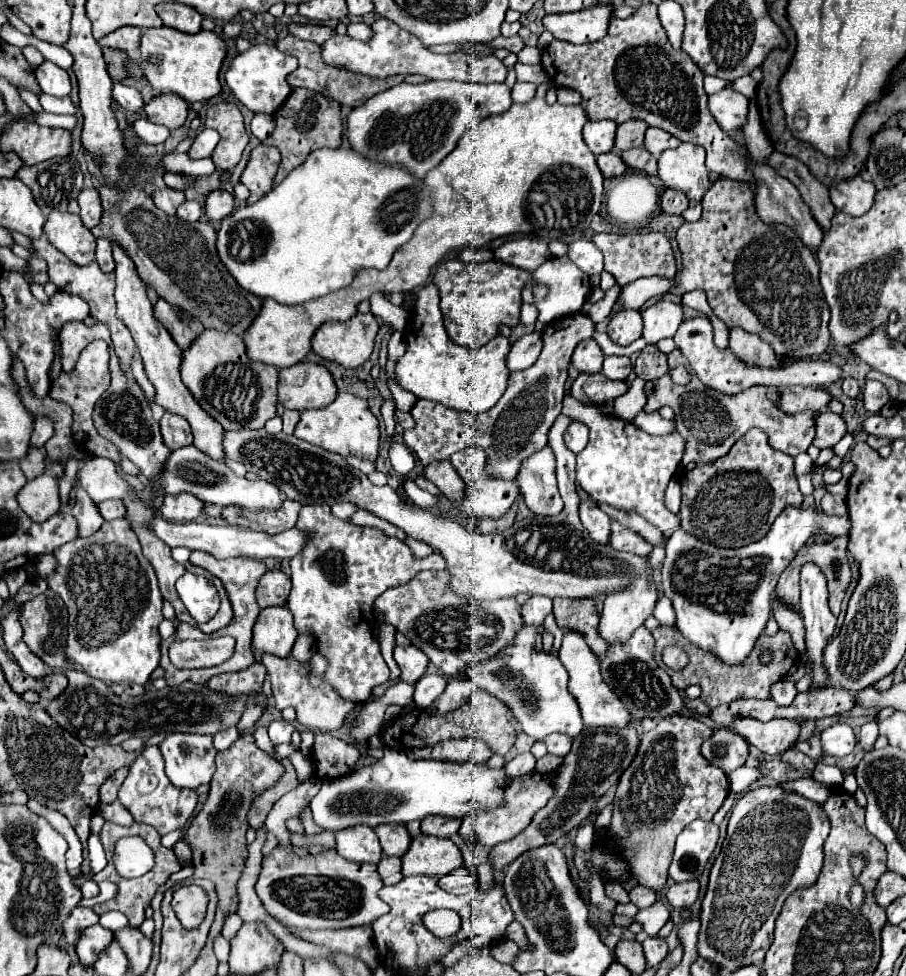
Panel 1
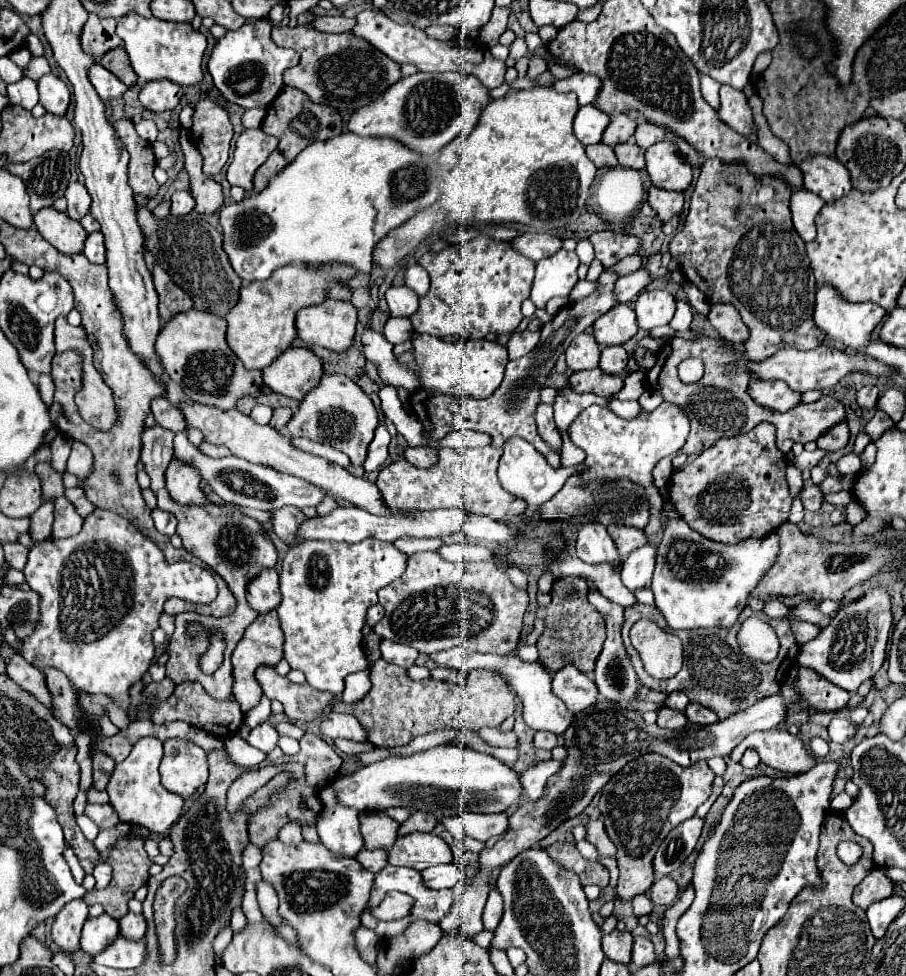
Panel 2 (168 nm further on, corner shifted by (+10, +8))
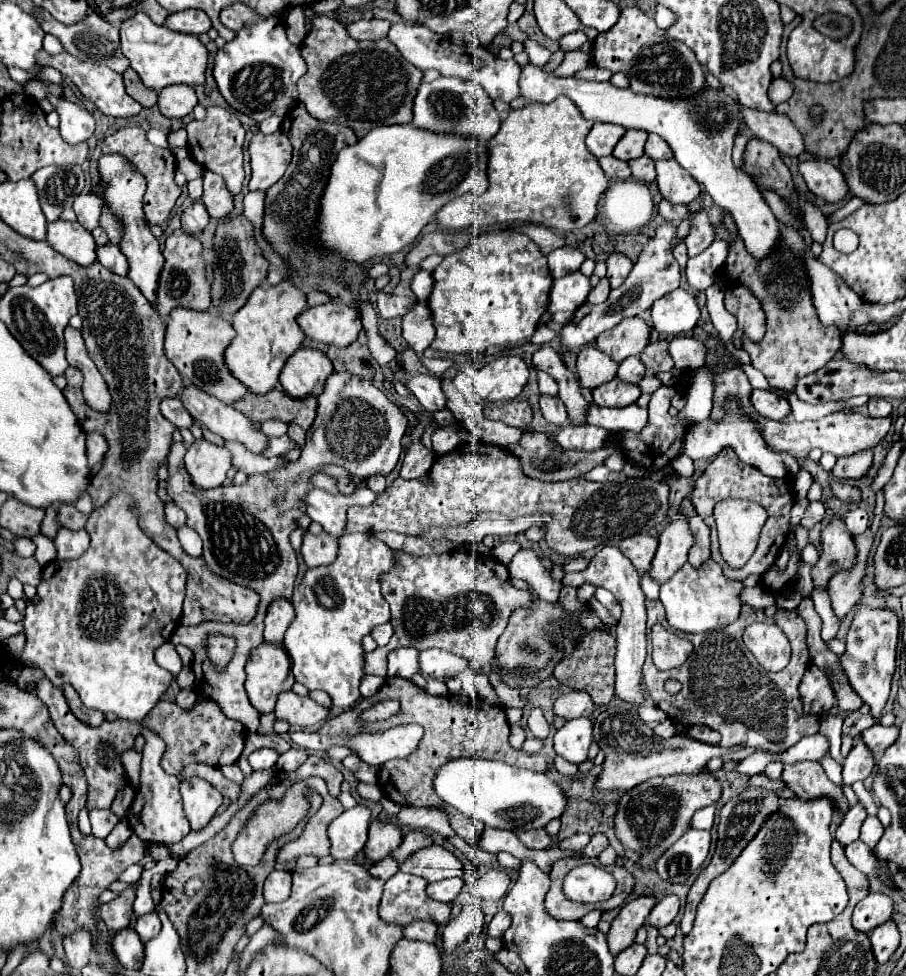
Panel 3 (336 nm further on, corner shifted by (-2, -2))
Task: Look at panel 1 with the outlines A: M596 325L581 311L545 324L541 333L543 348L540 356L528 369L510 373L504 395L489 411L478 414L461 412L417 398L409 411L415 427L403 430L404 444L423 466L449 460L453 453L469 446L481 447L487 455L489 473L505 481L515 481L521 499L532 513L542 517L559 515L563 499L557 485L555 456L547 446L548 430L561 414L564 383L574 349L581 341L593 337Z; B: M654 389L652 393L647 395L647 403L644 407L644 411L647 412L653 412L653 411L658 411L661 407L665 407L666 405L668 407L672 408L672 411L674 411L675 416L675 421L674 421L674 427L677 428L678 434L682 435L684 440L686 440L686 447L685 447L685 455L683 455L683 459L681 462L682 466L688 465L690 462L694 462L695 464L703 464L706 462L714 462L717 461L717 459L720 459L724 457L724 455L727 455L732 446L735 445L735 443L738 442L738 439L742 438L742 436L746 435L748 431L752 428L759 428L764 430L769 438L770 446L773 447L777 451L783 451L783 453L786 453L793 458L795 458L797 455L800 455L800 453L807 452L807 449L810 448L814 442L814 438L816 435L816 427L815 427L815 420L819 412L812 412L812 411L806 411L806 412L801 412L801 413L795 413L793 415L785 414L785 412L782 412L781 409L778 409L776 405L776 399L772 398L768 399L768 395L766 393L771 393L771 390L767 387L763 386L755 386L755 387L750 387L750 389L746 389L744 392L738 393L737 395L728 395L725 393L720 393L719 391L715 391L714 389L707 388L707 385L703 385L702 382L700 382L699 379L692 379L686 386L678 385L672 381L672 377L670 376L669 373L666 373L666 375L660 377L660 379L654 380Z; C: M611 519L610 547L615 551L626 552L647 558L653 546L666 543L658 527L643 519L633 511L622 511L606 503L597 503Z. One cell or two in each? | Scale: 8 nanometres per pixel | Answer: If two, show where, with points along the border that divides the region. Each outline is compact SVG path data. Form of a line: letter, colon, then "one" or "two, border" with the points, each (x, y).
A: two, border (546, 446), (530, 454), (520, 464), (514, 478), (515, 480)
B: one
C: two, border (611, 520), (617, 520), (653, 545)

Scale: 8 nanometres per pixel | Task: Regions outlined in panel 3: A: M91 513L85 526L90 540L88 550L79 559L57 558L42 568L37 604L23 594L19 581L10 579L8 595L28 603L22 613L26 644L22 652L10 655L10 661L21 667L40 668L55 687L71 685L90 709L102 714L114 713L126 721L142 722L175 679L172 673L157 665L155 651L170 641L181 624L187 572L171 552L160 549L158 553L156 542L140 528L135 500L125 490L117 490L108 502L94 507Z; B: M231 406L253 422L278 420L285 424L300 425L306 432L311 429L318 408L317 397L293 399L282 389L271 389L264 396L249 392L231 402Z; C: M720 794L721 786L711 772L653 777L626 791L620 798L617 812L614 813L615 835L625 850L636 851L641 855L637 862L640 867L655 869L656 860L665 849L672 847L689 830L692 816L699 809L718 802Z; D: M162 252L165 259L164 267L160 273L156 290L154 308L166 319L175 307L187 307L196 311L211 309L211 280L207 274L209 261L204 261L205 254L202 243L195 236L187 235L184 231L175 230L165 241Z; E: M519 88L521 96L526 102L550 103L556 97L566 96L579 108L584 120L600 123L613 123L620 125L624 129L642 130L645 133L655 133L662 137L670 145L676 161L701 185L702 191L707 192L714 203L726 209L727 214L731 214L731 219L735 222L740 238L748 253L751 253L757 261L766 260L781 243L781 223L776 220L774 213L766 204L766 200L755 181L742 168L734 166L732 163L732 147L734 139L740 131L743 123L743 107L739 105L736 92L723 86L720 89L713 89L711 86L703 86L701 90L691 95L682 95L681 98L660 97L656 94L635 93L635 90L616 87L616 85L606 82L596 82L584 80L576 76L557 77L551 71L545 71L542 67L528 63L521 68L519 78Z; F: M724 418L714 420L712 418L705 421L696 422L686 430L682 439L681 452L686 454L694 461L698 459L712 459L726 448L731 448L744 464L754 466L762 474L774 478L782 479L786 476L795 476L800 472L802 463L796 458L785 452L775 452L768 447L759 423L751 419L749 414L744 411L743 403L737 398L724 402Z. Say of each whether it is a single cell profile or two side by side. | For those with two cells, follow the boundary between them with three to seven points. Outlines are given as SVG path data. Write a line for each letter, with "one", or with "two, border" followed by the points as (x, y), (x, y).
A: one
B: one
C: one
D: one
E: one
F: one

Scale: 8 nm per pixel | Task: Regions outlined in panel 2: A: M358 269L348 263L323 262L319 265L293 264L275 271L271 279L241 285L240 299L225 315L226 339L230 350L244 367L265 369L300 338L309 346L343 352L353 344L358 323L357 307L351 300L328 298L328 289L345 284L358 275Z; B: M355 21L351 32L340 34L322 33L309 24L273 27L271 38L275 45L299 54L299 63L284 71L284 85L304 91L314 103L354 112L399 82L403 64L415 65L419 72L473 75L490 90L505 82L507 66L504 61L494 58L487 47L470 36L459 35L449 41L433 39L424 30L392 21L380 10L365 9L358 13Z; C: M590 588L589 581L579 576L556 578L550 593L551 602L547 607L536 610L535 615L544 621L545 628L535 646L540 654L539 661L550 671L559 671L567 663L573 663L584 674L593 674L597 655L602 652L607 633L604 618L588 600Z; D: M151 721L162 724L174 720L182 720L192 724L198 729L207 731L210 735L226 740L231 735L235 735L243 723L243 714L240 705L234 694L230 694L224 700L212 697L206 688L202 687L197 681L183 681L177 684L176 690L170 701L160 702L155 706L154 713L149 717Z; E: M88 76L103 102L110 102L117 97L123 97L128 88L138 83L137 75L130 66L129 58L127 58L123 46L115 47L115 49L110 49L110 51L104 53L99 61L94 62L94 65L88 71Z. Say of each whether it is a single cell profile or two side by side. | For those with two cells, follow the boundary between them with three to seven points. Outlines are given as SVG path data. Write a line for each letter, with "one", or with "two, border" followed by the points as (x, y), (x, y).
A: two, border (328, 298), (319, 304), (304, 306), (295, 315), (294, 322), (297, 337)
B: two, border (350, 34), (364, 40), (374, 49), (400, 64)
C: one
D: one
E: two, border (97, 61), (113, 73), (129, 87)

